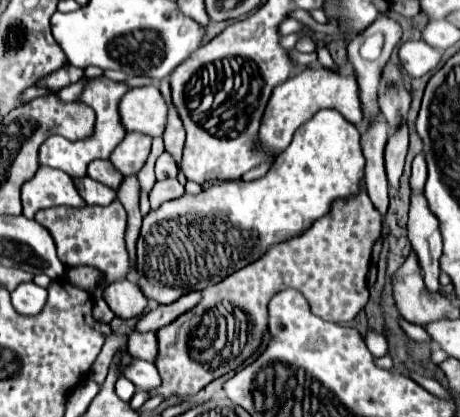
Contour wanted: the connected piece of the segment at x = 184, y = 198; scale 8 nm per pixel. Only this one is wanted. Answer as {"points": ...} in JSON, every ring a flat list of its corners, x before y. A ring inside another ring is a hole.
{"points":[[321,109,311,121,301,125,291,145,279,153,265,177,257,181,219,181,199,195,181,195,165,201,157,209,151,209,143,217,141,235,137,241,137,273,139,287,145,297,155,299,161,305,177,301,189,291,203,291,209,283,219,283,237,269,257,261,271,245,287,241,307,231,313,221,327,215,335,199,349,199,361,191,363,179,363,153,359,145,359,131,355,125,343,119,335,109]]}

